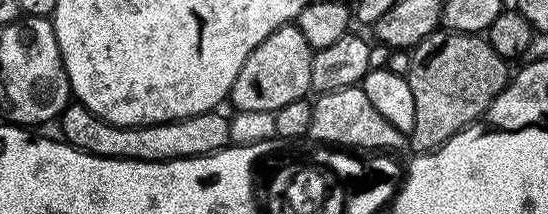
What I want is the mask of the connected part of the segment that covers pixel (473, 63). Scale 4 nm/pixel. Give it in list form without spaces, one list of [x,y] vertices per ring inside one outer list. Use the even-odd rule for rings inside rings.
[[[437,30],[430,33],[419,46],[411,49],[410,55],[412,65],[407,80],[411,93],[414,94],[414,128],[410,135],[410,148],[416,154],[432,152],[435,148],[442,147],[454,134],[480,119],[510,79],[509,61],[502,59],[483,35],[471,36],[461,32]]]

